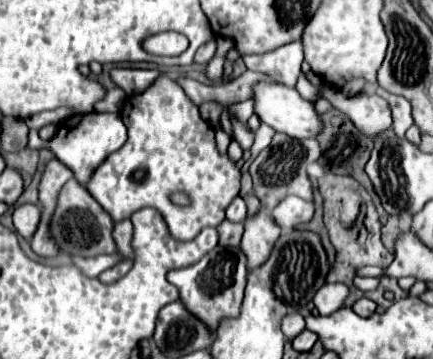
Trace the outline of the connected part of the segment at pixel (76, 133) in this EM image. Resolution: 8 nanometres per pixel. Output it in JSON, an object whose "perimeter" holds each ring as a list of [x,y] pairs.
{"perimeter":[[[87,113],[87,115],[71,115],[65,121],[59,123],[57,135],[51,141],[43,141],[38,134],[37,130],[31,129],[28,135],[27,146],[31,149],[40,150],[48,148],[57,155],[57,159],[61,163],[65,163],[75,179],[81,185],[87,185],[87,181],[91,179],[93,171],[111,155],[115,153],[127,139],[127,129],[121,121],[121,117],[117,113]]]}

